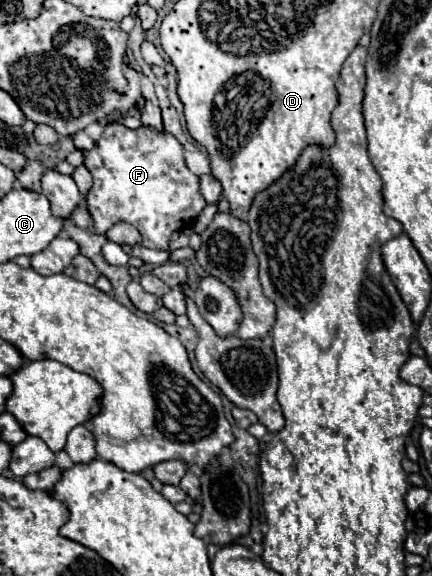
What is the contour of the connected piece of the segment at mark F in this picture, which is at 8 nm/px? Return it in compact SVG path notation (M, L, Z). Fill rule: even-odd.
M110 124L96 148L84 152L84 158L84 166L94 176L86 206L100 234L124 220L138 228L144 248L166 250L172 232L190 226L206 206L198 190L198 176L186 168L182 146L170 134L158 134L146 126L130 130L124 124Z

